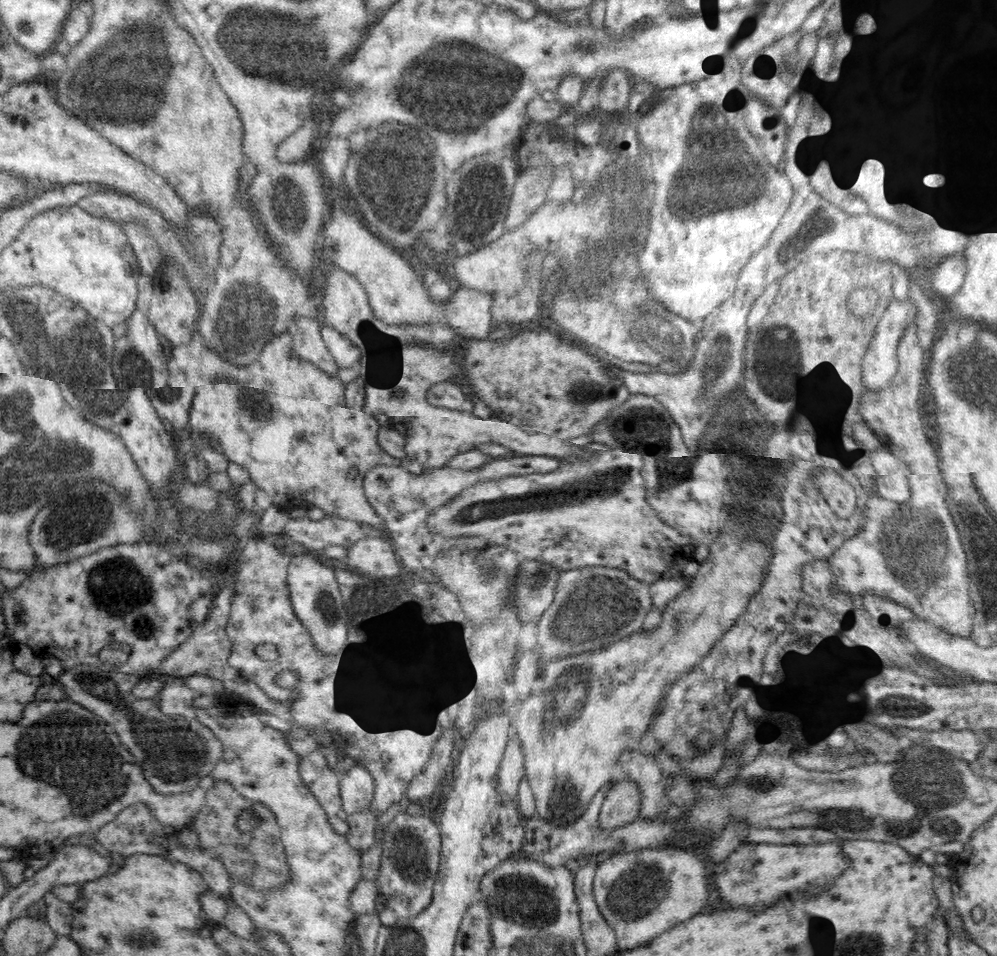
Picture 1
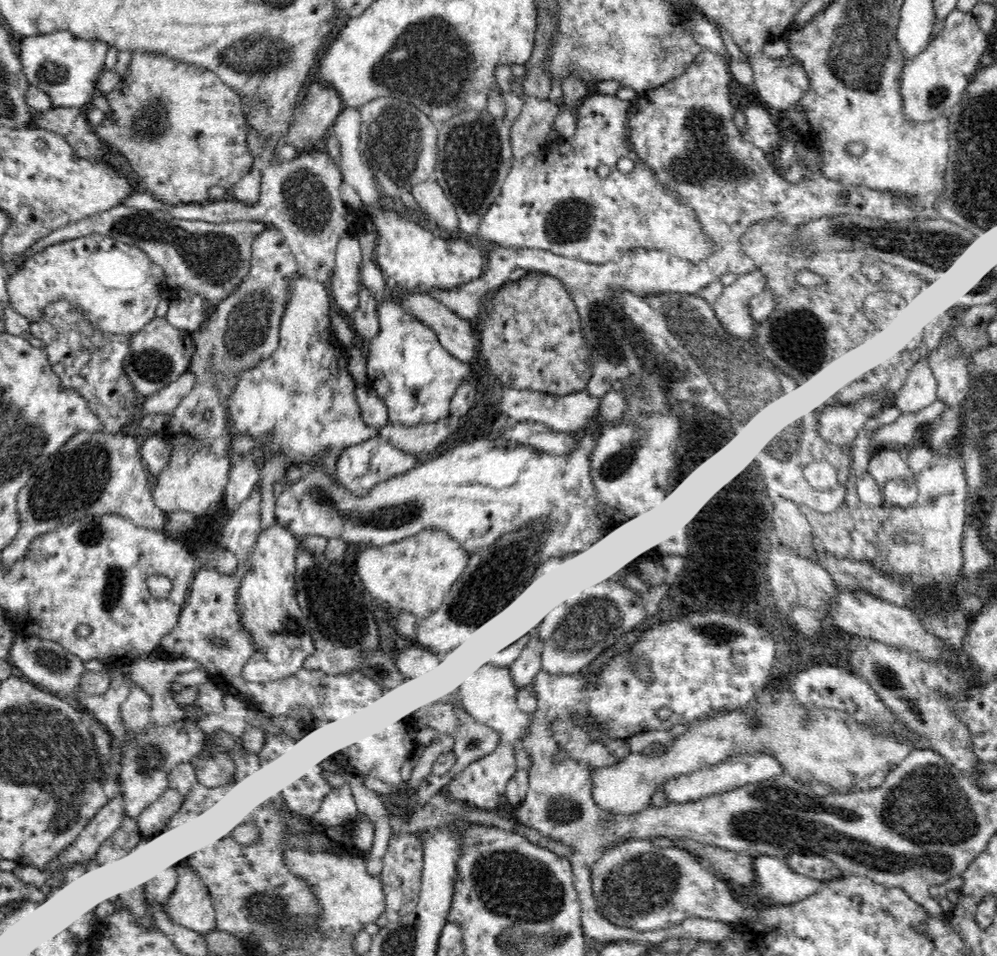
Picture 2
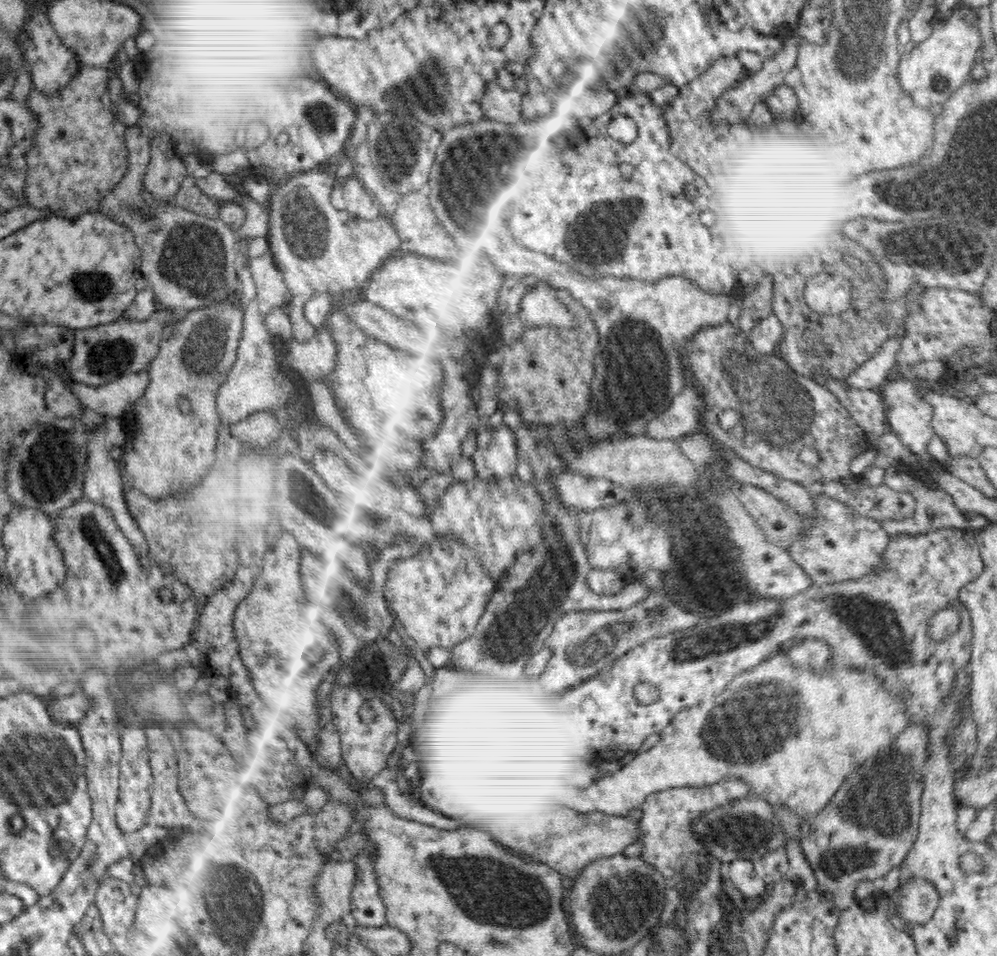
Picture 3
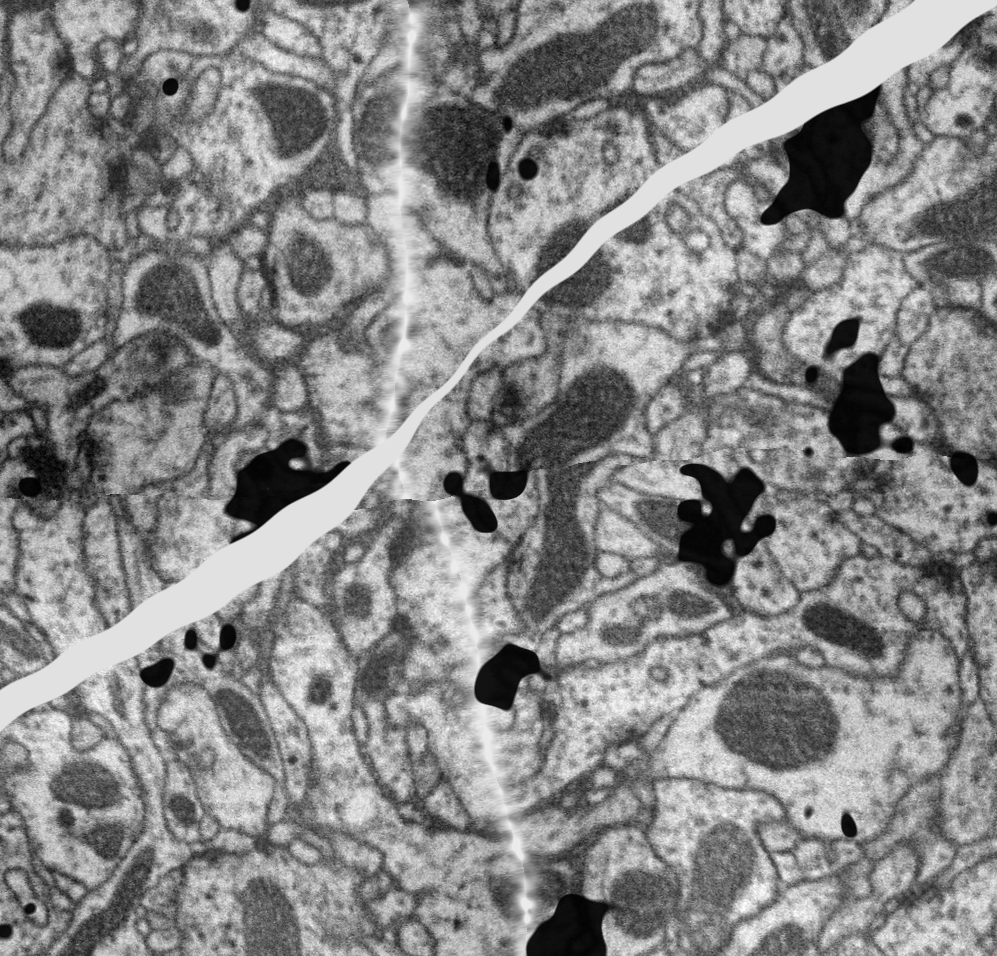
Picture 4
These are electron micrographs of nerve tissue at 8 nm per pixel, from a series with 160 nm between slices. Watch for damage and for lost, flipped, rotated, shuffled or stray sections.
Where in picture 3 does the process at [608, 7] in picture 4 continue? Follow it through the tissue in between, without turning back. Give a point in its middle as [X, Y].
[656, 9]

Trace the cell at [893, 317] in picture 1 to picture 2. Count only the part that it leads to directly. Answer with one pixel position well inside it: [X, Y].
[921, 389]

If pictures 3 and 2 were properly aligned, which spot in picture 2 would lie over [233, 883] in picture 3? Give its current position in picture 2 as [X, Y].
[259, 894]

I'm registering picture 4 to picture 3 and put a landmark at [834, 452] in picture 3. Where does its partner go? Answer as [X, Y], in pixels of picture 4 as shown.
[838, 472]

